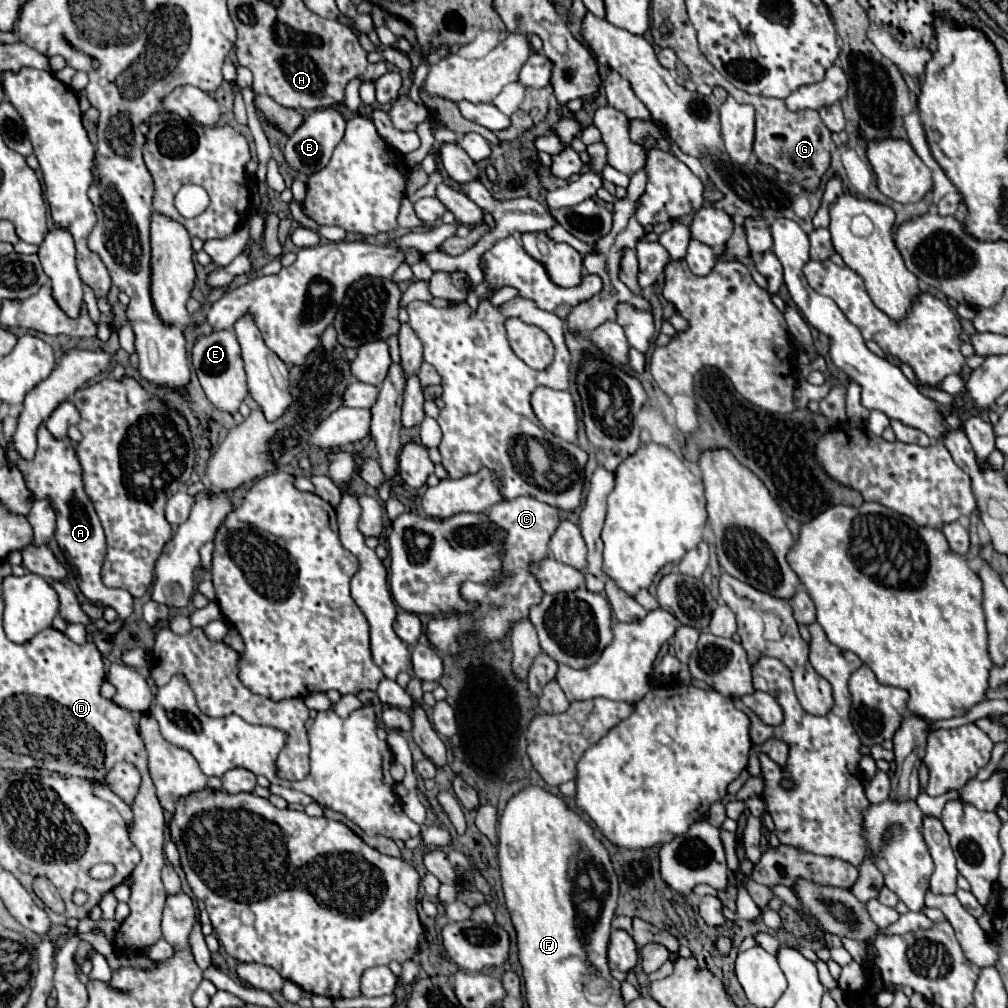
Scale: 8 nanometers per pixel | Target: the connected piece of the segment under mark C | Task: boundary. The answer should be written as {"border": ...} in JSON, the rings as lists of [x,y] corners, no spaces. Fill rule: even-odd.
{"border":[[[519,496],[513,500],[501,500],[493,508],[489,508],[489,518],[493,524],[503,528],[507,532],[505,540],[505,556],[503,556],[503,584],[499,588],[481,586],[473,582],[465,582],[461,588],[461,596],[465,600],[477,600],[479,608],[471,616],[461,618],[435,618],[427,624],[427,638],[433,646],[443,650],[445,654],[457,654],[457,636],[461,632],[479,630],[489,640],[501,640],[513,622],[517,622],[521,616],[529,614],[529,608],[541,600],[543,590],[529,572],[529,562],[541,560],[547,556],[547,540],[555,532],[559,524],[559,514],[555,506],[549,506],[533,496]]]}

